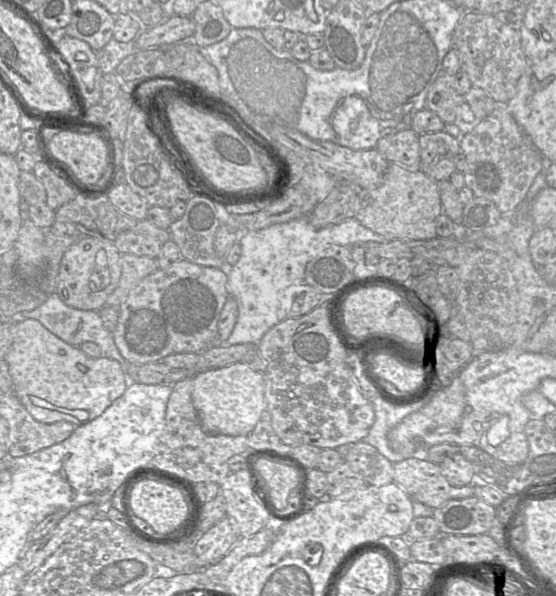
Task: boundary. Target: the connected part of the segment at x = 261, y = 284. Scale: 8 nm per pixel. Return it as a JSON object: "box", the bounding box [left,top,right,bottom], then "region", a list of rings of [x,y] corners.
{"box":[224,218,391,344],"region":[[[300,218],[247,234],[239,242],[241,255],[238,262],[226,268],[227,289],[230,297],[237,301],[238,317],[224,344],[257,344],[272,327],[288,319],[295,286],[304,283],[307,264],[325,247],[387,241],[391,240],[364,227],[355,218],[320,229],[310,225],[307,218]]]}

